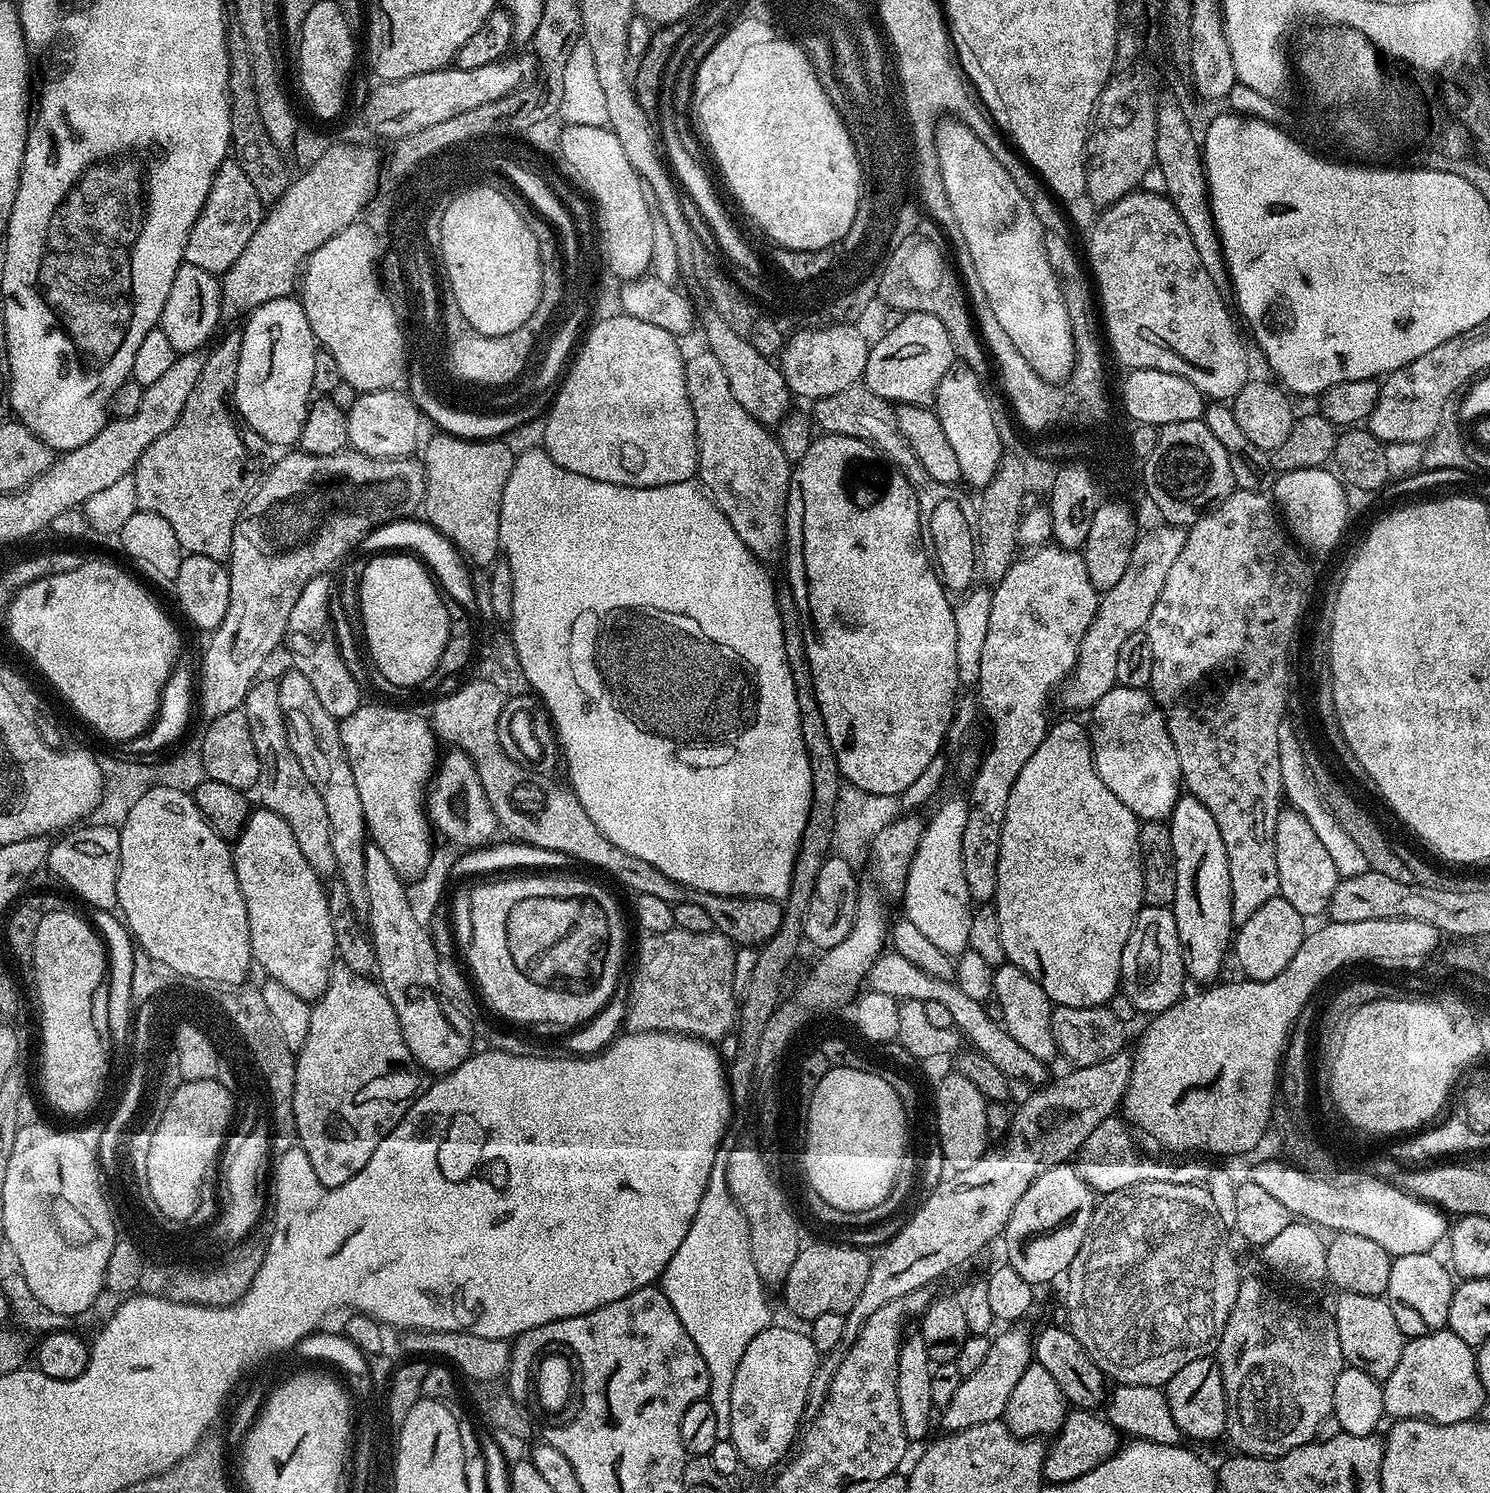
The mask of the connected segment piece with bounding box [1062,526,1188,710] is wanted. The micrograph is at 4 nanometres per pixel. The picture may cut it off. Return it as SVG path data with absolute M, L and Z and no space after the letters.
M1160 527L1164 528L1152 528L1137 539L1130 554L1130 566L1126 566L1126 574L1122 574L1118 586L1100 596L1094 622L1090 622L1086 638L1082 640L1080 657L1076 660L1072 675L1062 685L1066 707L1090 710L1100 701L1102 694L1117 687L1118 654L1130 634L1144 631L1150 610L1154 610L1154 602L1158 602L1158 594L1162 594L1166 574L1170 574L1174 558L1178 558L1178 554L1182 554L1182 546L1186 546L1188 533L1183 527Z

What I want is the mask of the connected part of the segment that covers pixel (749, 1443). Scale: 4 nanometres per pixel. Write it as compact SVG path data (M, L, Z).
M769 1326L746 1346L742 1360L738 1363L738 1370L735 1371L734 1386L731 1387L730 1395L730 1440L738 1449L738 1458L745 1469L772 1468L780 1459L783 1461L789 1455L802 1428L800 1419L805 1419L806 1416L810 1382L816 1373L817 1363L818 1353L811 1335L804 1333L803 1336L792 1328Z

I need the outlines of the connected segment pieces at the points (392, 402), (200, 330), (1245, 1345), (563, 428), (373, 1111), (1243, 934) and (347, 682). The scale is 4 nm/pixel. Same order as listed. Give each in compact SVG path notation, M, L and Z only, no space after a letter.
M398 388L377 393L377 396L370 392L362 392L355 398L357 400L352 405L347 405L346 408L348 413L348 442L355 451L366 454L370 458L390 458L391 460L402 460L415 453L412 451L415 450L416 443L418 443L417 448L421 443L420 420L422 421L422 413L407 391Z
M181 263L176 269L174 282L170 282L170 294L166 294L166 306L162 306L158 326L166 334L166 342L174 346L177 354L201 351L213 339L212 331L215 330L216 323L221 323L222 320L220 285L221 281L213 273L198 270L198 266Z
M1241 1279L1238 1298L1234 1302L1234 1310L1230 1310L1230 1318L1226 1318L1226 1326L1222 1330L1222 1338L1218 1345L1218 1363L1222 1370L1222 1386L1226 1390L1228 1399L1228 1431L1227 1439L1232 1439L1232 1444L1237 1453L1245 1456L1285 1456L1303 1444L1310 1444L1316 1440L1316 1431L1322 1423L1322 1418L1332 1415L1334 1402L1334 1382L1338 1382L1338 1374L1345 1368L1342 1342L1338 1342L1338 1326L1331 1315L1319 1312L1316 1308L1303 1308L1284 1296L1279 1296L1268 1284L1260 1280Z
M619 314L614 318L606 317L606 322L599 324L592 332L592 340L584 347L584 356L576 364L576 372L572 372L564 384L559 385L554 401L547 409L548 421L544 424L544 441L542 447L558 466L566 470L574 470L574 474L582 474L586 478L594 478L598 482L621 484L631 488L657 488L667 484L686 484L697 475L698 453L696 451L696 419L690 398L686 394L686 378L684 377L685 357L680 356L677 337L666 330L654 326L652 322L642 322L633 316Z
M343 962L333 963L332 976L328 979L326 990L320 995L320 999L312 1004L310 1030L303 1033L302 1037L304 1044L298 1049L296 1056L296 1077L294 1078L294 1098L292 1099L296 1140L306 1154L308 1165L312 1167L314 1174L318 1174L318 1182L322 1182L322 1186L327 1188L337 1188L350 1182L350 1178L354 1178L354 1174L358 1174L358 1170L362 1170L362 1166L366 1166L366 1162L370 1162L370 1154L374 1154L374 1150L378 1150L378 1142L382 1142L382 1138L386 1138L386 1134L390 1134L390 1130L394 1130L398 1126L400 1119L408 1113L412 1103L419 1098L422 1091L422 1083L420 1084L422 1069L410 1054L410 1046L406 1046L406 1038L402 1036L402 1026L398 1022L398 1014L394 1014L394 1006L390 1006L390 998L386 998L384 989L371 975L350 970L350 966Z
M1279 894L1270 898L1246 918L1234 932L1234 960L1240 963L1240 968L1249 980L1269 980L1278 978L1286 966L1290 966L1290 958L1298 954L1298 946L1302 946L1306 935L1306 918L1298 910L1290 906Z
M327 575L315 576L310 578L310 582L306 582L306 586L302 586L302 594L298 594L294 610L290 610L286 648L292 651L294 668L304 674L314 686L326 713L341 721L360 708L362 684L352 676L336 644L334 613L332 614L332 608L328 605L332 600L332 584L328 579Z

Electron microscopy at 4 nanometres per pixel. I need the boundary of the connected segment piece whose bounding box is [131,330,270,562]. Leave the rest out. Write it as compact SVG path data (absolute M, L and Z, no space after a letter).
M243 331L228 332L207 349L202 374L198 374L198 382L194 382L194 390L190 390L190 398L186 398L186 410L182 410L178 422L166 430L162 438L146 446L131 473L139 511L153 512L166 518L166 522L174 526L174 534L178 534L178 542L187 555L205 555L221 562L227 561L232 552L234 530L245 504L259 488L270 467L270 445L254 429L242 423L234 403L243 337Z

